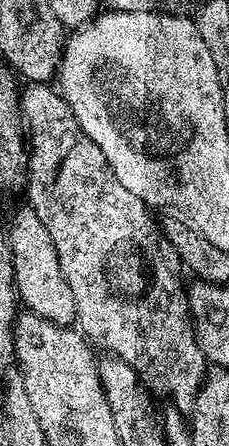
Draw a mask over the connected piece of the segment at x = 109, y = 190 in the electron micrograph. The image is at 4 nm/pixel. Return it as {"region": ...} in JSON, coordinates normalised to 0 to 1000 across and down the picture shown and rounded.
{"region":[[[122,184],[96,197],[83,215],[83,244],[114,291],[127,296],[127,345],[118,352],[118,399],[109,404],[114,453],[162,478],[162,487],[179,487],[179,504],[197,504],[197,513],[214,513],[214,531],[231,531],[231,558],[249,558],[249,585],[266,585],[266,612],[284,612],[284,630],[301,630],[301,648],[319,648],[328,724],[341,740],[437,789],[502,796],[528,809],[559,814],[607,839],[607,848],[642,861],[646,877],[681,888],[716,886],[742,910],[764,913],[782,924],[830,924],[852,908],[869,868],[913,830],[913,816],[891,805],[878,783],[852,769],[843,717],[812,686],[782,684],[782,688],[764,688],[764,677],[777,670],[786,677],[808,661],[808,632],[799,635],[795,621],[782,619],[790,592],[777,567],[755,558],[747,543],[712,527],[712,511],[686,498],[686,491],[677,500],[672,487],[659,484],[672,482],[664,466],[624,455],[616,442],[563,433],[563,424],[546,424],[546,415],[528,415],[528,406],[511,406],[493,379],[476,379],[476,361],[459,361],[459,343],[441,343],[441,334],[424,334],[424,325],[406,325],[406,316],[354,289],[354,280],[336,280],[301,235],[275,224],[271,213],[258,211],[236,193],[201,186]]]}

